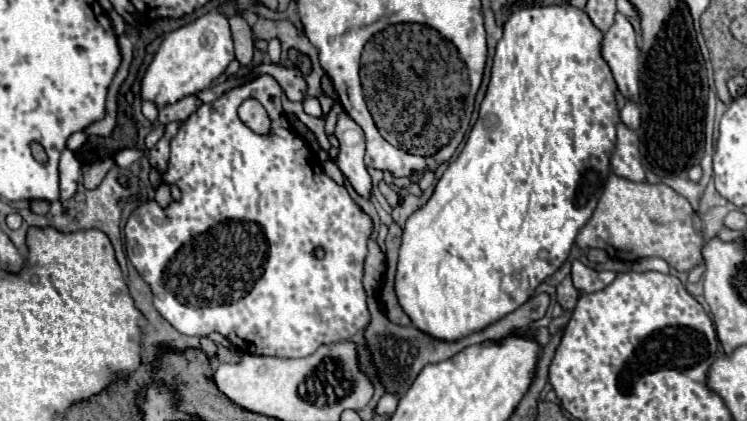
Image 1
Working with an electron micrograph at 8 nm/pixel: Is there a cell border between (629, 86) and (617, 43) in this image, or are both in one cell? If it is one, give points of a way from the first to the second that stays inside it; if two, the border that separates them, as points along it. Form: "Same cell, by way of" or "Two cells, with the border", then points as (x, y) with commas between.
Same cell, by way of (629, 76)

